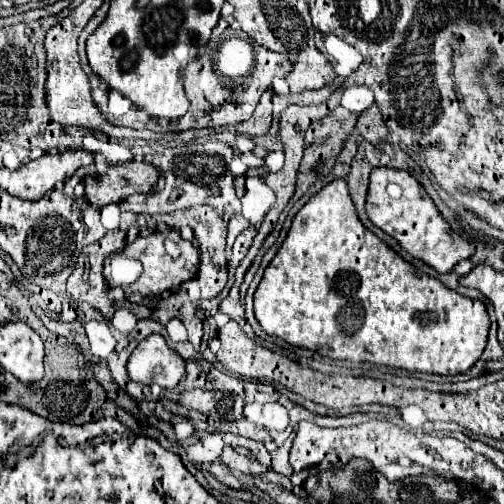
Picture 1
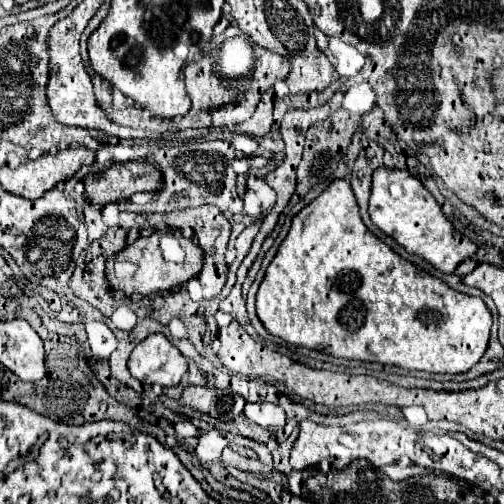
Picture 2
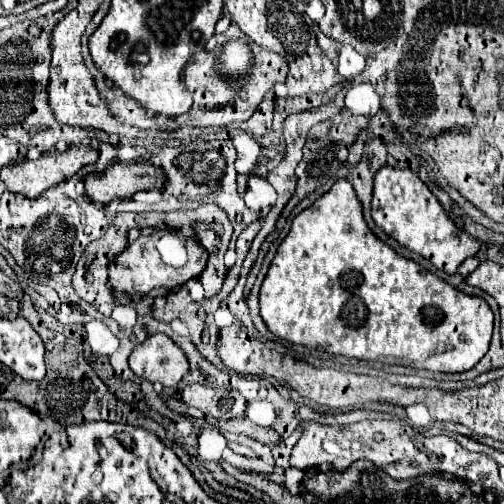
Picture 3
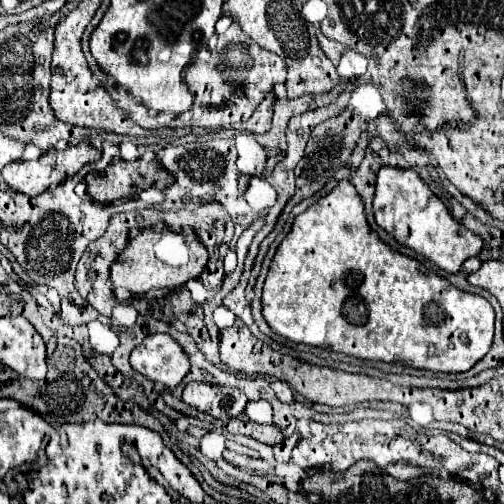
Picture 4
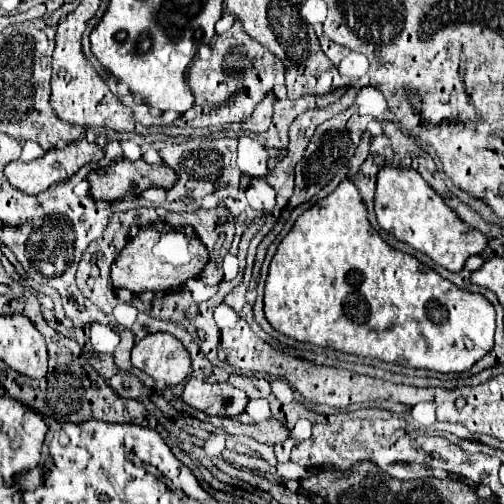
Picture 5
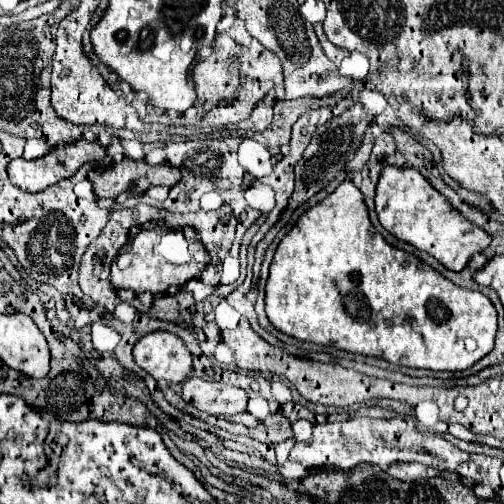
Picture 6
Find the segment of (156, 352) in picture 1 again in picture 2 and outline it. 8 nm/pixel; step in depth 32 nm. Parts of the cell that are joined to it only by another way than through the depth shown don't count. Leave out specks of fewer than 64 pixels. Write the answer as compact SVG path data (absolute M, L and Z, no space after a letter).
M152 334L132 350L128 370L142 384L160 384L170 388L178 386L188 364L164 334Z

